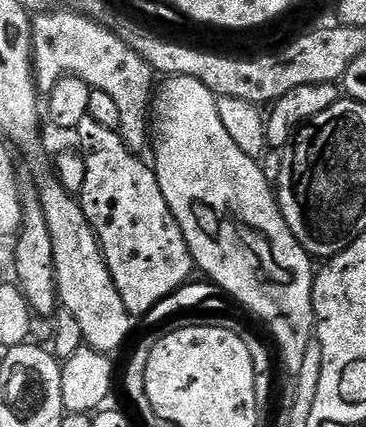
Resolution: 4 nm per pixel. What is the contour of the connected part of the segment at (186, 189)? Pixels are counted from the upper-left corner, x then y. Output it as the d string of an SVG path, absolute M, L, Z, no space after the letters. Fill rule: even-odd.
M175 76L162 82L154 92L150 108L150 128L155 138L153 166L160 191L183 231L196 268L269 327L284 367L289 376L295 377L303 367L307 347L315 335L314 260L287 227L276 192L257 165L258 160L241 151L220 122L216 94L190 76Z

